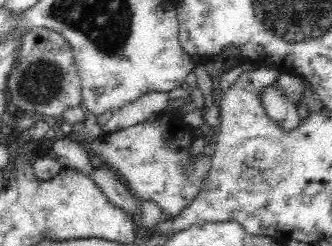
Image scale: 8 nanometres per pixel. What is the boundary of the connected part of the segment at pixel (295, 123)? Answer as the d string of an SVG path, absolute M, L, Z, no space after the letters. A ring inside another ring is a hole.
M273 84L264 88L264 92L260 92L260 97L266 114L284 131L291 131L299 126L301 118L296 105L280 91L278 86Z

